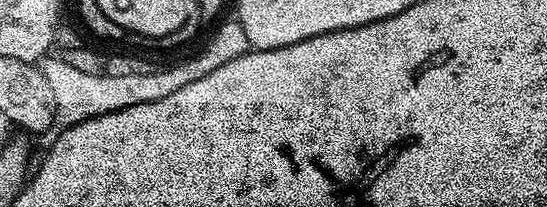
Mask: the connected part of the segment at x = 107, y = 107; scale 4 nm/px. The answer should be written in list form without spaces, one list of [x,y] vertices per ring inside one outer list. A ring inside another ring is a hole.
[[[229,18],[213,34],[212,41],[197,56],[192,56],[189,60],[174,65],[173,68],[161,67],[160,71],[152,74],[99,76],[86,74],[86,70],[74,70],[74,66],[66,66],[62,58],[45,59],[42,69],[50,84],[50,90],[53,91],[55,127],[63,130],[95,116],[122,110],[126,106],[138,106],[138,102],[158,102],[158,98],[166,98],[166,94],[174,94],[174,90],[182,90],[182,86],[190,86],[190,82],[198,82],[198,78],[206,78],[210,70],[218,70],[218,66],[226,66],[226,62],[234,62],[234,58],[246,54],[249,50],[246,30],[242,30],[239,20]]]

